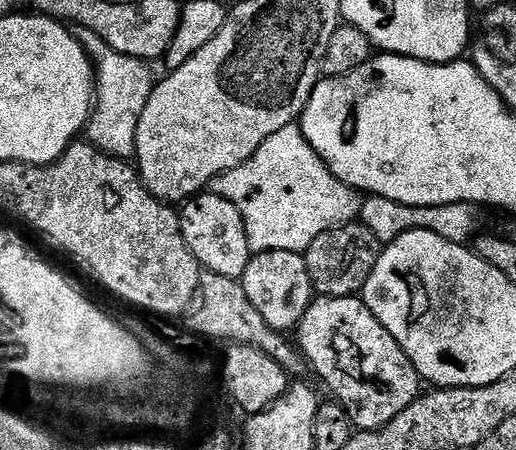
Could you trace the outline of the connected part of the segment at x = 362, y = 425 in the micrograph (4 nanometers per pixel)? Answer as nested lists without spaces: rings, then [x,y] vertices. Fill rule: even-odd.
[[[315,297],[297,326],[296,335],[297,345],[307,363],[326,381],[327,388],[335,394],[333,397],[336,402],[346,410],[347,416],[359,431],[384,428],[420,396],[417,368],[404,348],[400,348],[400,344],[396,344],[393,336],[386,331],[384,324],[380,324],[380,320],[372,316],[361,297]]]

